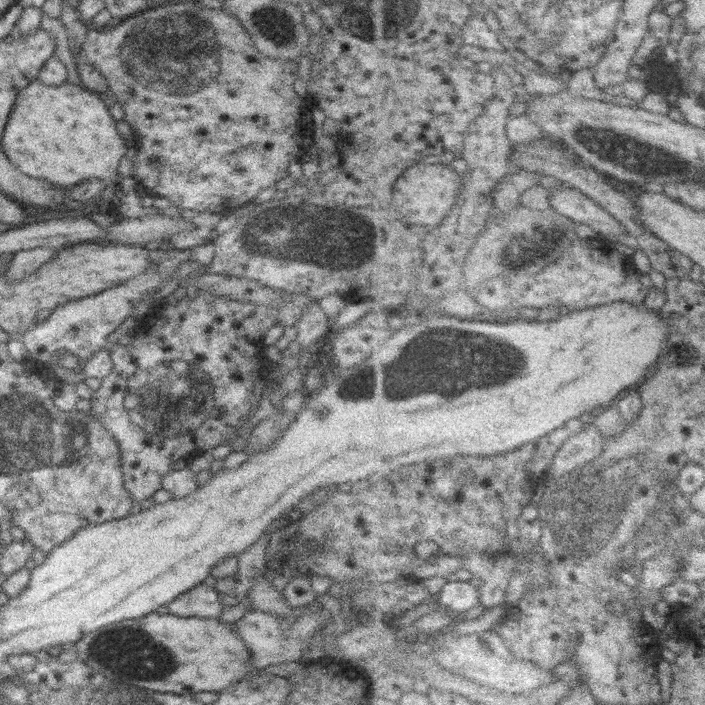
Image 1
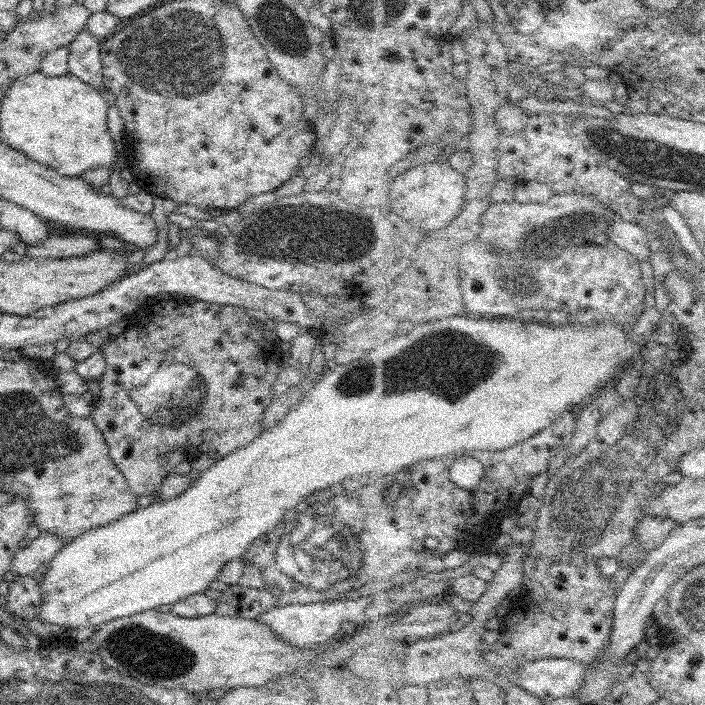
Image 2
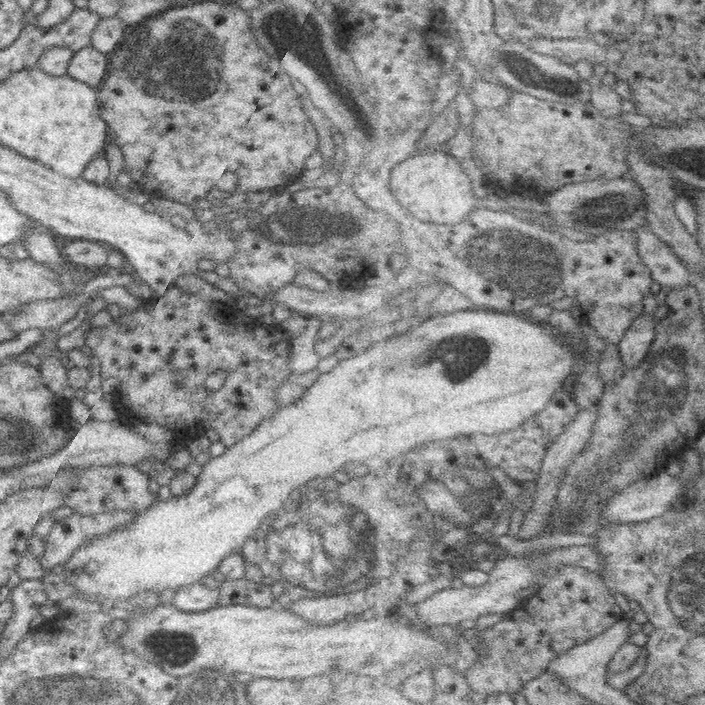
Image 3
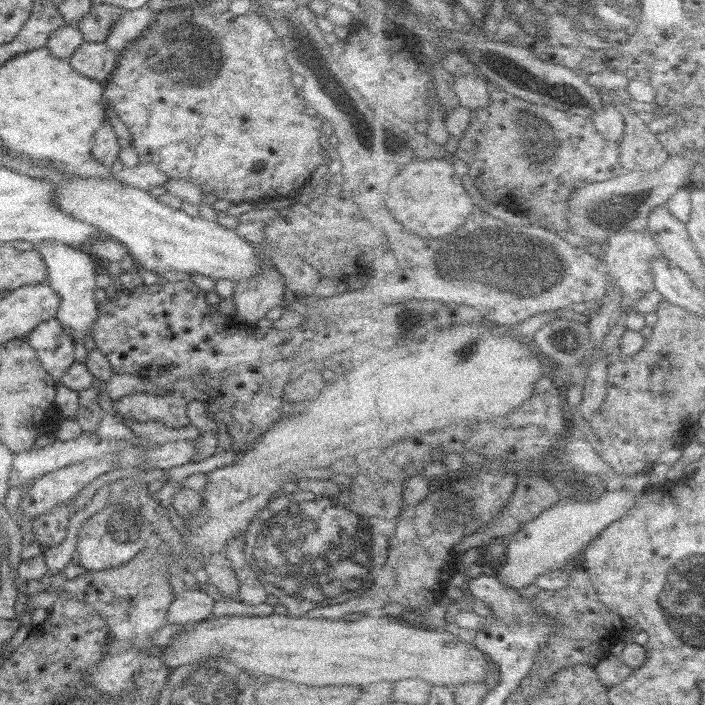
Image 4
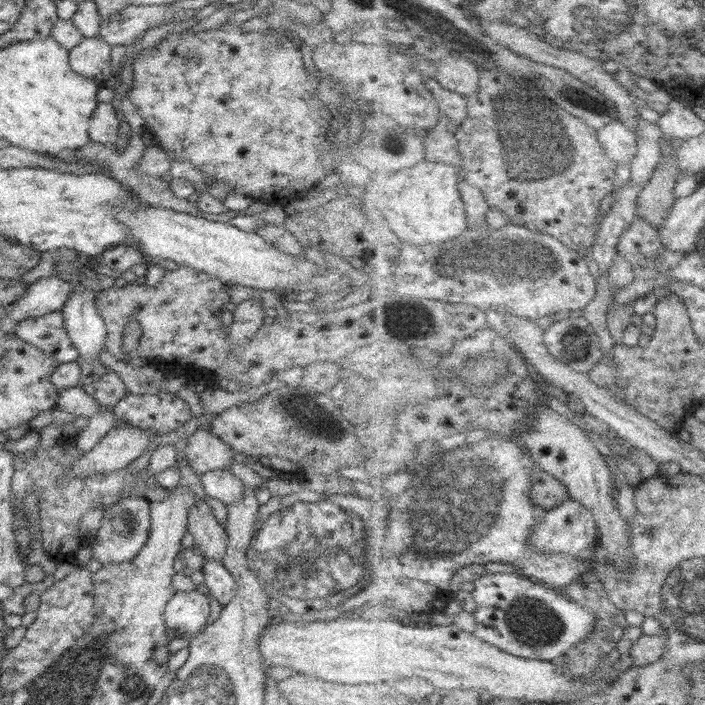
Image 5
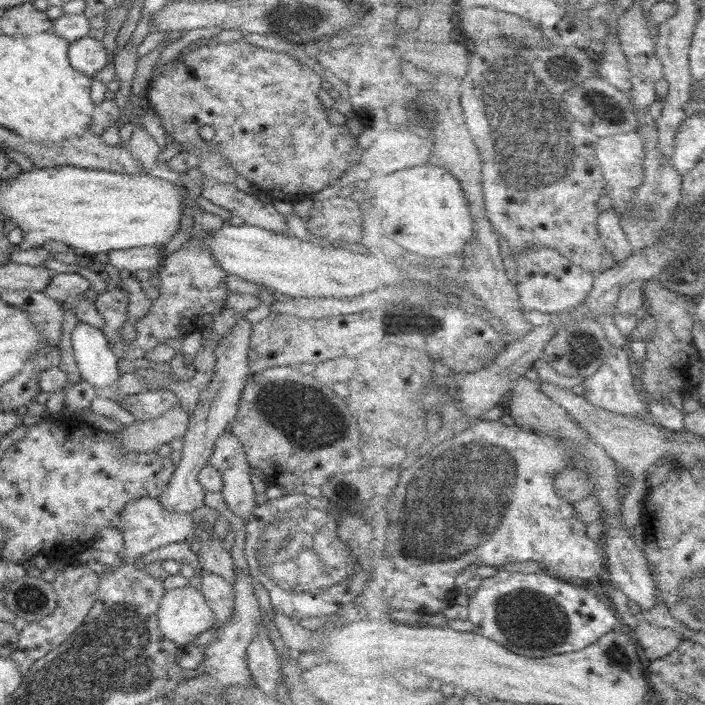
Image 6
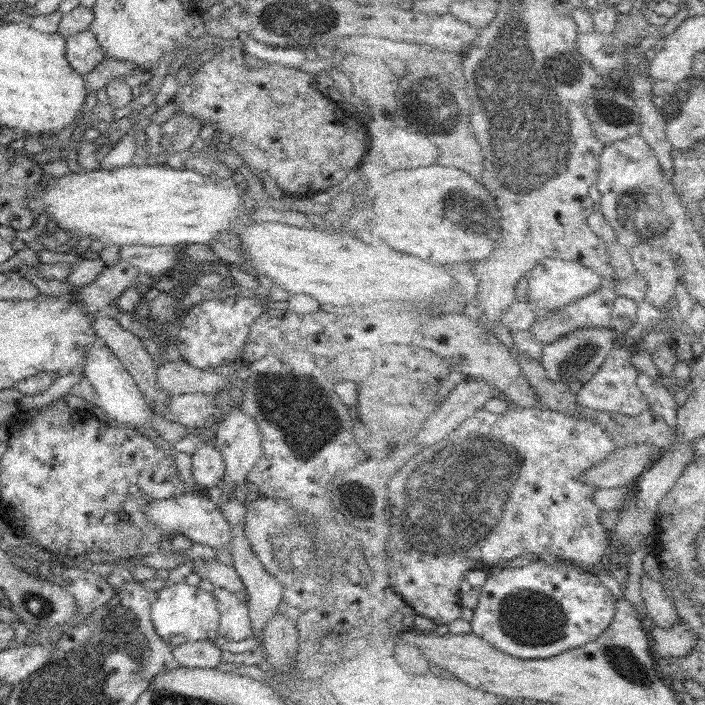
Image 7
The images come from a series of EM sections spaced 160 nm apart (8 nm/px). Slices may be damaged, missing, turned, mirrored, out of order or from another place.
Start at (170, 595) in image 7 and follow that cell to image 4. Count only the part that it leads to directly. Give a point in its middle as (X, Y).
(190, 607)

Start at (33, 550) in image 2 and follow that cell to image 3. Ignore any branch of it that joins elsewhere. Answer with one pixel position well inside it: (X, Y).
(67, 535)

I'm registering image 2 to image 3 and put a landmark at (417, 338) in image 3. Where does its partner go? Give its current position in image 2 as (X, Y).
(414, 345)

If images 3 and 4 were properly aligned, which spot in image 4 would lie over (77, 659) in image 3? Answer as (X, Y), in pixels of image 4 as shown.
(74, 666)

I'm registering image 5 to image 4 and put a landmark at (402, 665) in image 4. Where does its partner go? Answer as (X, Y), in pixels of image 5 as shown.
(402, 665)

